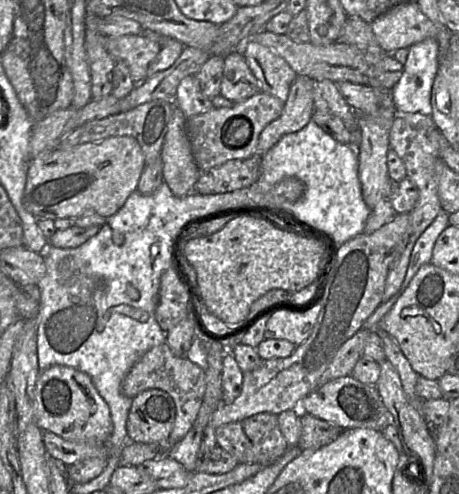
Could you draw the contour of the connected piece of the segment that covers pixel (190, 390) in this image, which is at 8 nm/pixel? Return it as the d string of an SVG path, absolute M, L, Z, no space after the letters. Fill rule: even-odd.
M163 343L146 352L130 369L121 384L121 392L127 398L134 398L149 389L163 390L175 402L176 417L173 430L167 444L159 445L172 447L181 441L194 426L206 391L205 371L186 357L175 356L169 345Z

